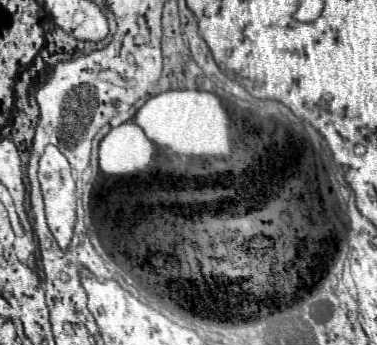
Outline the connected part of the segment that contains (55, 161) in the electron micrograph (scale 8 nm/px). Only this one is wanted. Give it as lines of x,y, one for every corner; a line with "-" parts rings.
49,146
45,150
45,154
41,156
39,182
41,182
41,190
43,190
43,198
45,198
47,224
53,232
53,236
57,238
59,246
67,248
71,242
71,236
73,236
73,228
75,228
75,180
71,176
71,166
69,166
67,158
55,146

